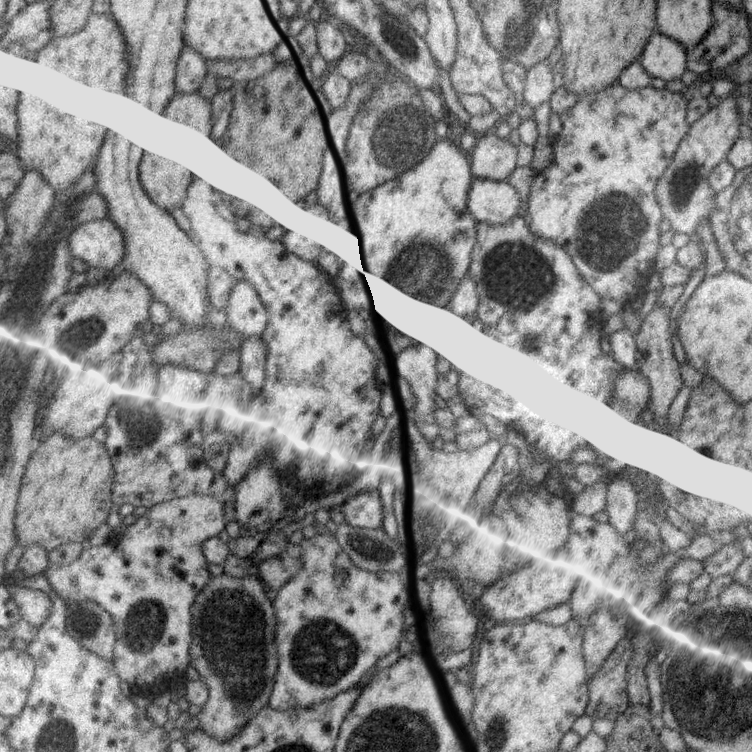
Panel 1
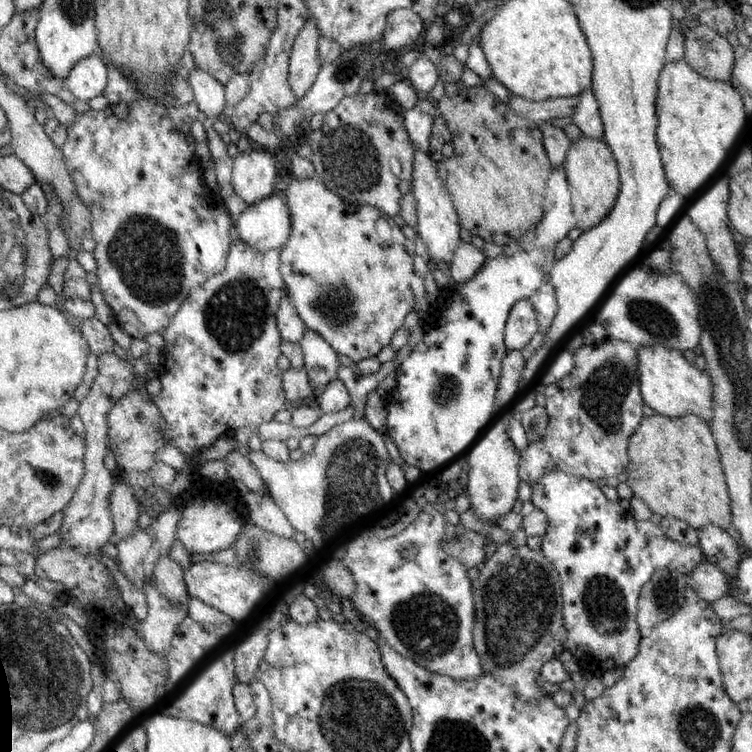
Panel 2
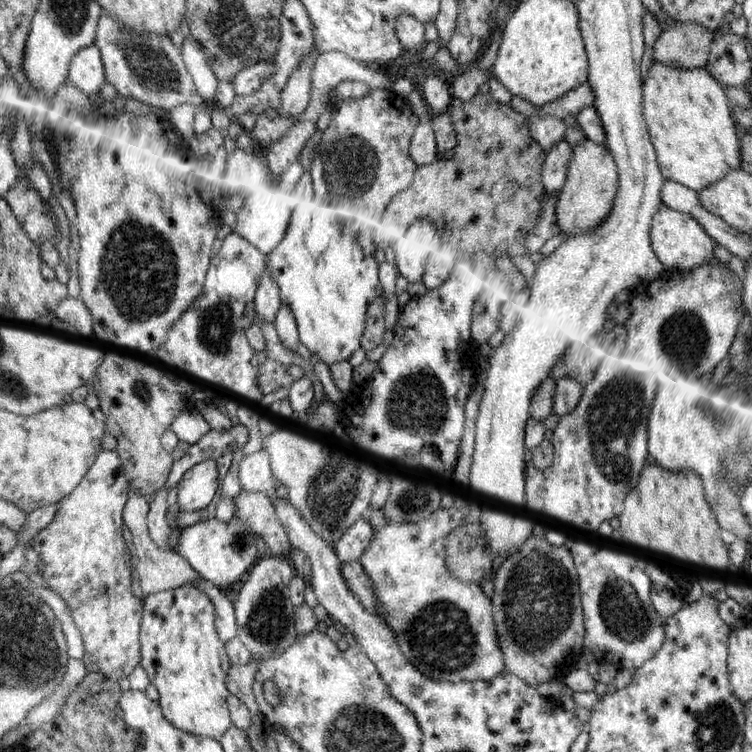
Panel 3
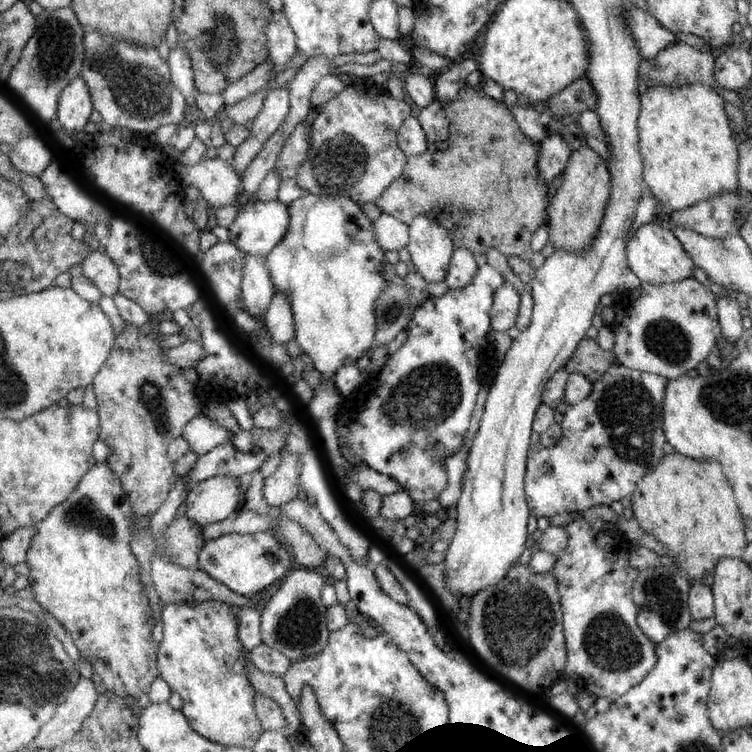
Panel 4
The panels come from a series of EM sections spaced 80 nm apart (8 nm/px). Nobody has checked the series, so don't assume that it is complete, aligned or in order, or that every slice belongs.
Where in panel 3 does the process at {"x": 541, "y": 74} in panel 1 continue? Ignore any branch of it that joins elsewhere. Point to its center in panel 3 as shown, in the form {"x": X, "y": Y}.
{"x": 204, "y": 82}

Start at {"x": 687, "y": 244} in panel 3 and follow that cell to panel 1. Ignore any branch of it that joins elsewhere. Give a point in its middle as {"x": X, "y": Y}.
{"x": 99, "y": 244}

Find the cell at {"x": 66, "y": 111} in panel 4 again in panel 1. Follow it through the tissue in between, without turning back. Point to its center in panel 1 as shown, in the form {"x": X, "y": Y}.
{"x": 664, "y": 58}

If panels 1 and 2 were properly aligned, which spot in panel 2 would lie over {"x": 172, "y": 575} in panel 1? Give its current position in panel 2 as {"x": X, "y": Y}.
{"x": 574, "y": 548}

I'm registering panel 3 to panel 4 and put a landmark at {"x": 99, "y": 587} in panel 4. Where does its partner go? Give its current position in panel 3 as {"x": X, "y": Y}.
{"x": 97, "y": 574}

